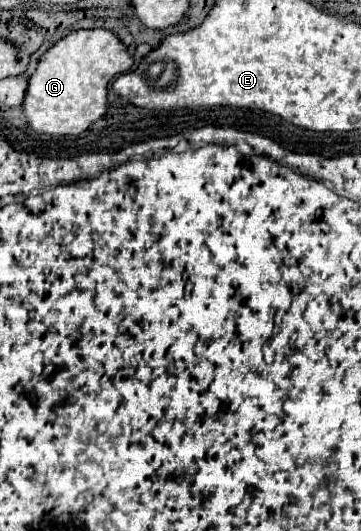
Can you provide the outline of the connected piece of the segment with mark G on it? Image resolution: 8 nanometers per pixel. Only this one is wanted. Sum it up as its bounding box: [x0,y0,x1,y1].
[22,29,134,135]

